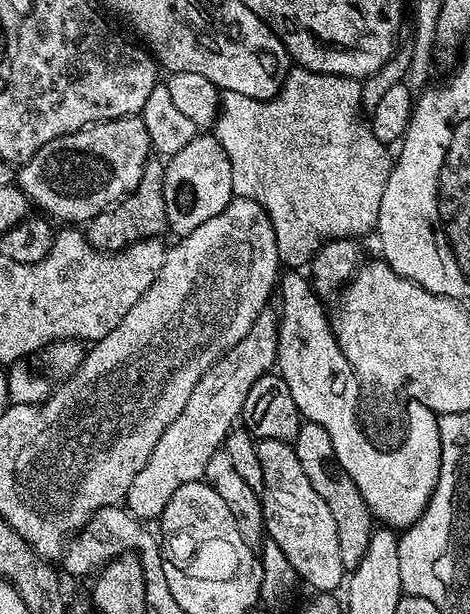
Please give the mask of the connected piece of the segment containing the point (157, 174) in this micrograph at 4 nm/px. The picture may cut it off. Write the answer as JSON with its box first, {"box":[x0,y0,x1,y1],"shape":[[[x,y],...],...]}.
{"box":[85,157,168,253],"shape":[[[159,157],[148,159],[145,169],[141,173],[141,181],[136,185],[135,190],[126,195],[118,205],[108,207],[106,211],[103,211],[97,217],[93,217],[86,224],[85,234],[88,241],[98,251],[110,253],[122,251],[124,247],[142,243],[145,239],[162,236],[162,231],[168,230],[165,197],[163,196],[164,185],[164,160]]]}

